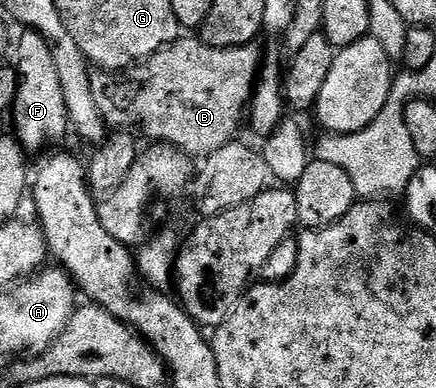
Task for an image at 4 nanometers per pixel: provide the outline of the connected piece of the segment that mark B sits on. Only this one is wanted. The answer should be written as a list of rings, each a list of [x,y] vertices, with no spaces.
[[[182,35],[172,45],[166,45],[132,66],[133,77],[128,77],[130,74],[125,71],[90,72],[91,95],[95,97],[95,107],[99,109],[106,126],[117,131],[129,131],[134,128],[132,125],[141,125],[142,131],[150,137],[150,142],[173,145],[182,153],[189,154],[190,158],[204,159],[219,151],[219,147],[230,145],[238,136],[241,121],[243,125],[246,120],[253,91],[259,80],[259,66],[262,64],[261,53],[257,48],[256,44],[226,49],[211,47],[203,43],[200,36]]]

